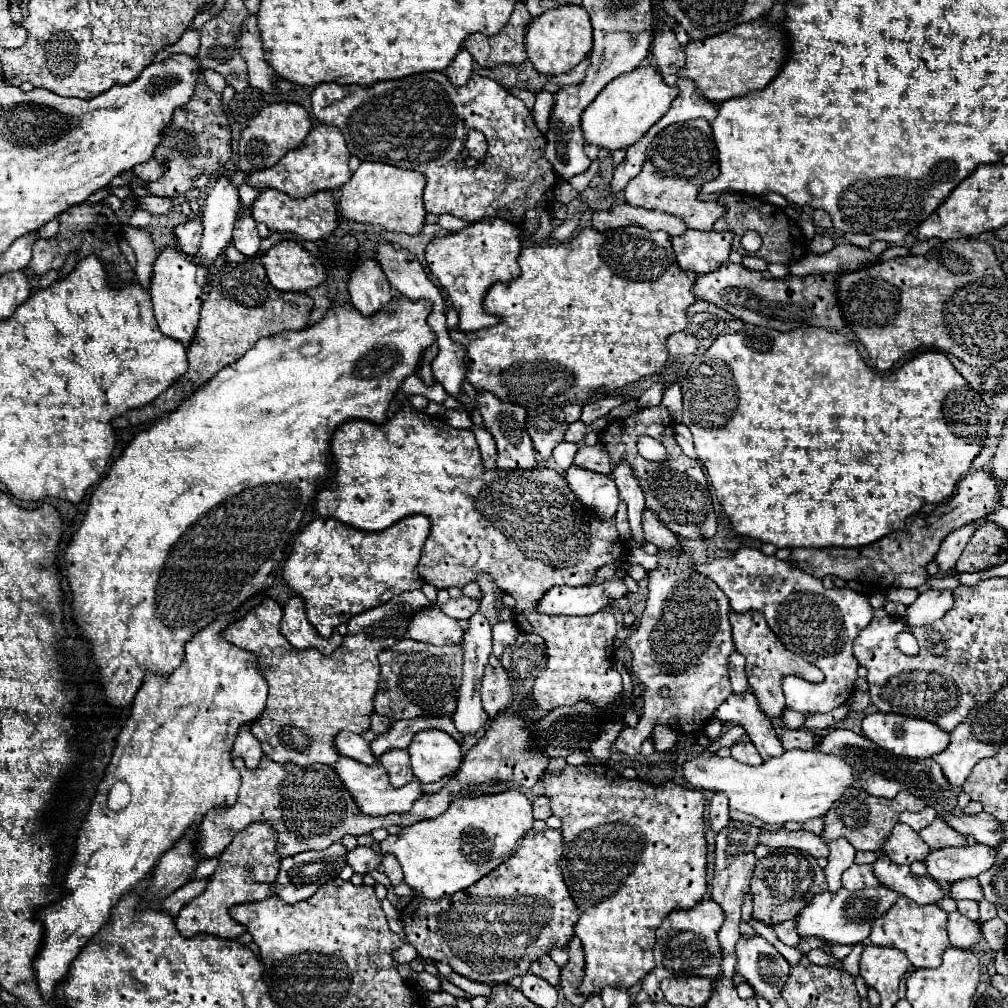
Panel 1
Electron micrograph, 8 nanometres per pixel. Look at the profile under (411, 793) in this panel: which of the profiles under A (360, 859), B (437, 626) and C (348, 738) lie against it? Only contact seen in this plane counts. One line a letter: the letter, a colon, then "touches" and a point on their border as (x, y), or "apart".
A: apart
B: apart
C: touches (357, 760)

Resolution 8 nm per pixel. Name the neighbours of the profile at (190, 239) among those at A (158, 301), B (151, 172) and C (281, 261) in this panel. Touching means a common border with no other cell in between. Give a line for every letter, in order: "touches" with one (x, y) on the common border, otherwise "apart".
A: touches (183, 250)
B: apart
C: apart

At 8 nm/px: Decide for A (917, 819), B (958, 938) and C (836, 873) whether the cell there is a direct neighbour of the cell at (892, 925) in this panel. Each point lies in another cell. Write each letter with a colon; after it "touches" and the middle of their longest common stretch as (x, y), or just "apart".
A: apart
B: touches (947, 930)
C: apart

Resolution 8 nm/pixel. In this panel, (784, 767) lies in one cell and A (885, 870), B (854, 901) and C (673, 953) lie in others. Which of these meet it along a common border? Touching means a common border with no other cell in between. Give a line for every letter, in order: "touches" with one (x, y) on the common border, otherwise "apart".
A: apart
B: apart
C: apart

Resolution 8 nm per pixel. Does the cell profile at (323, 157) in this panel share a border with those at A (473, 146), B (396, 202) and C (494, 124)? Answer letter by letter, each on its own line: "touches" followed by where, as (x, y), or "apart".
A: apart
B: touches (345, 182)
C: touches (336, 130)

